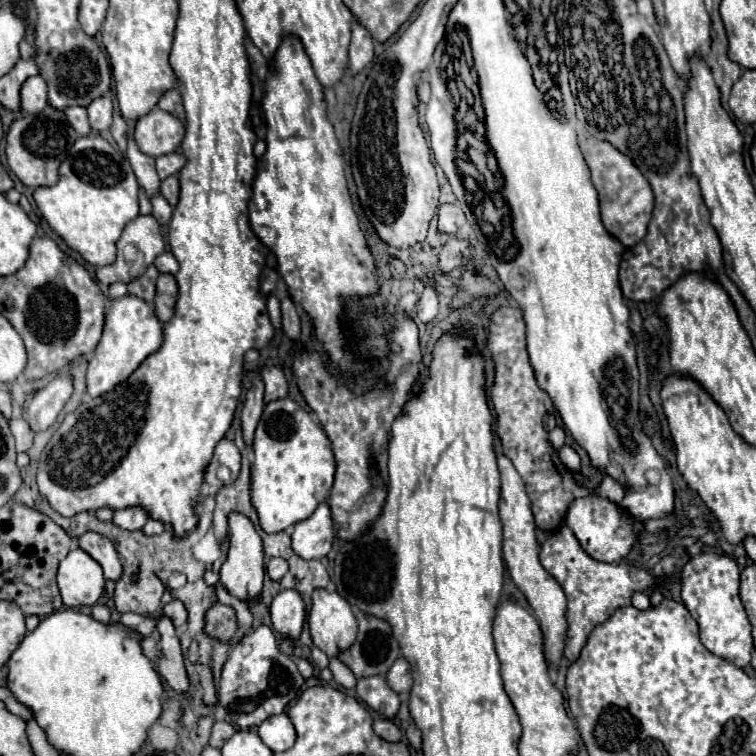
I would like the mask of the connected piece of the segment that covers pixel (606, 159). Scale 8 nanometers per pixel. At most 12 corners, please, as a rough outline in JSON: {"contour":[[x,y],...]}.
{"contour":[[589,137],[581,153],[605,229],[625,247],[647,233],[653,191],[631,159]]}

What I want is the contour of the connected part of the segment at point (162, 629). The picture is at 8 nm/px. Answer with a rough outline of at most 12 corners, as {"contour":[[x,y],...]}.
{"contour":[[157,617],[157,671],[177,693],[187,689],[181,645],[171,619]]}

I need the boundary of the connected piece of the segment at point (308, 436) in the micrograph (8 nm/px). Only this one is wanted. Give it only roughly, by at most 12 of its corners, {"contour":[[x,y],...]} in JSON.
{"contour":[[293,399],[265,405],[251,501],[265,533],[333,487],[331,443]]}

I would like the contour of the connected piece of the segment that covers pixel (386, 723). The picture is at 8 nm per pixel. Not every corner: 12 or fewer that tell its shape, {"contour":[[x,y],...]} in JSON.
{"contour":[[389,719],[373,723],[385,741],[401,741],[403,731]]}

